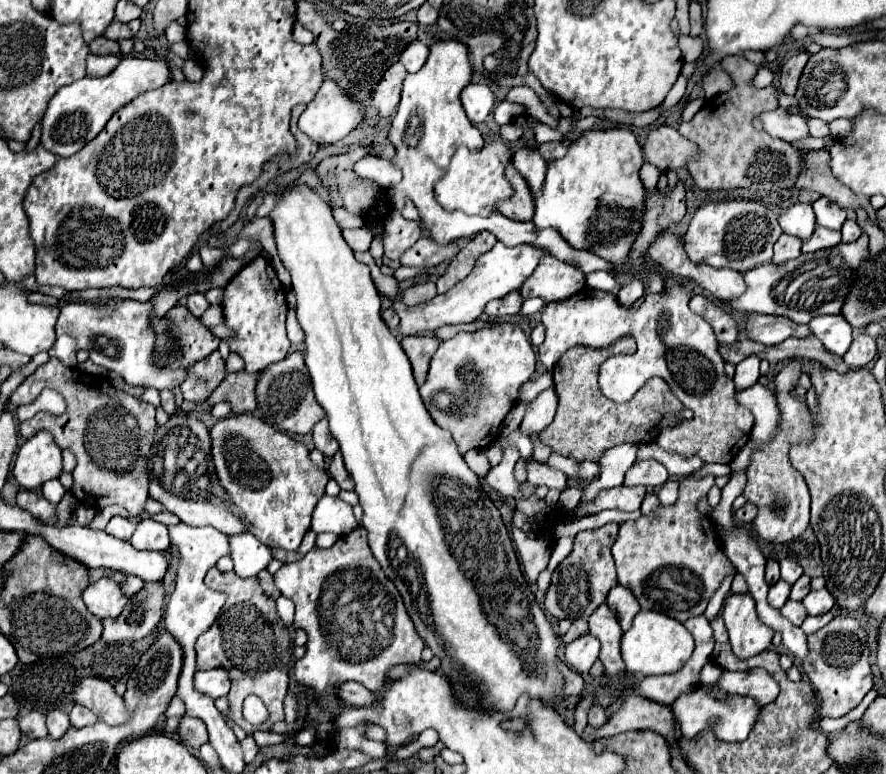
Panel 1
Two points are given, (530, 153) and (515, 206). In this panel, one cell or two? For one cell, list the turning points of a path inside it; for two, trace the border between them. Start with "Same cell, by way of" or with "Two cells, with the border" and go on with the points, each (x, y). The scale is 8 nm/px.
Two cells, with the border (511, 162), (519, 171), (519, 174), (527, 181), (534, 199)

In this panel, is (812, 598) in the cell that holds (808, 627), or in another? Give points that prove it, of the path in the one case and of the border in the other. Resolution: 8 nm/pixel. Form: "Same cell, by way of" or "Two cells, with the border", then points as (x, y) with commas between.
Two cells, with the border (808, 615), (822, 616), (823, 614), (827, 614), (827, 612), (832, 610), (836, 603)

